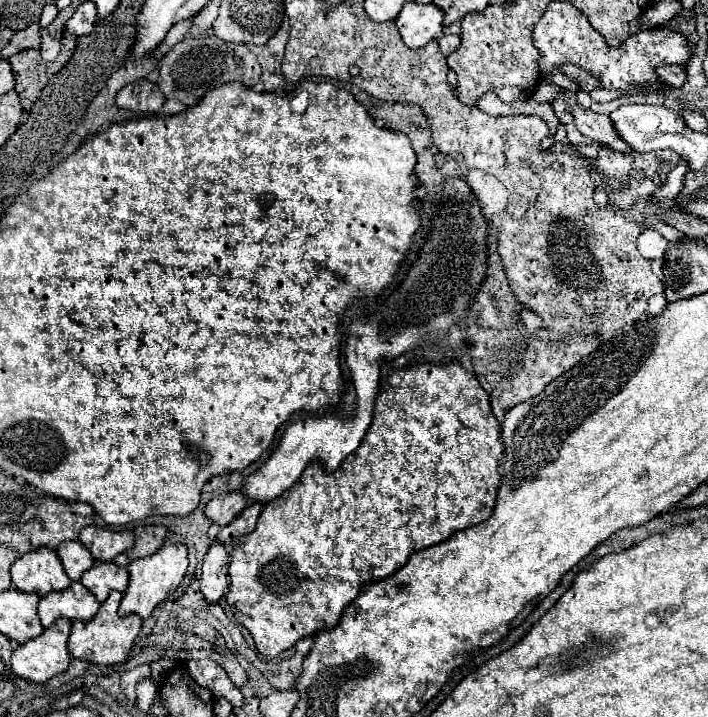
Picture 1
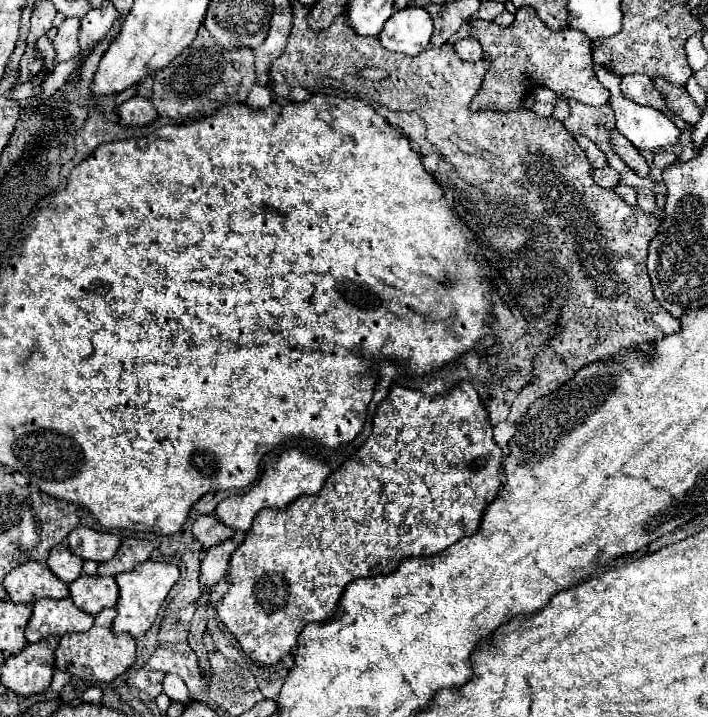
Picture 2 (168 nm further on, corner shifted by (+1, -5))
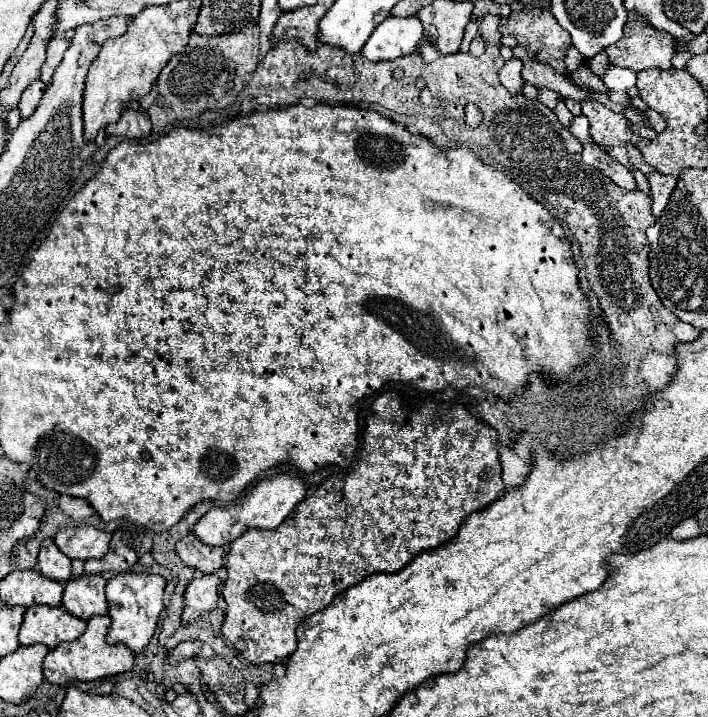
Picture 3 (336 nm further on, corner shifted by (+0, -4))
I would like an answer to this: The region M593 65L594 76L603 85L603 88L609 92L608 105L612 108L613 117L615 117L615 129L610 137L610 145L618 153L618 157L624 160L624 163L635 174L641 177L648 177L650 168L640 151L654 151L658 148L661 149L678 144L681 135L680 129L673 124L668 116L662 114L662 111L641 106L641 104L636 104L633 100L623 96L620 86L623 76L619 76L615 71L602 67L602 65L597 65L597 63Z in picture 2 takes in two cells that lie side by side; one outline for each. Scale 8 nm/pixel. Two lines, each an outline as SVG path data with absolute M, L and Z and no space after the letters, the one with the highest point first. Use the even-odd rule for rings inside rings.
M597 63L593 65L594 76L603 85L603 88L609 92L608 105L612 108L613 117L615 117L616 131L620 132L629 142L632 142L633 146L639 151L654 151L658 148L678 144L681 135L680 129L673 124L668 116L662 114L660 110L641 106L641 104L636 104L633 100L623 96L620 86L623 76L619 76L615 71L602 67L602 65L597 65Z
M613 130L610 137L610 145L618 153L618 157L624 160L624 163L629 166L635 174L641 177L648 177L650 168L641 152L633 146L632 142L629 142L627 138L624 138L620 132Z

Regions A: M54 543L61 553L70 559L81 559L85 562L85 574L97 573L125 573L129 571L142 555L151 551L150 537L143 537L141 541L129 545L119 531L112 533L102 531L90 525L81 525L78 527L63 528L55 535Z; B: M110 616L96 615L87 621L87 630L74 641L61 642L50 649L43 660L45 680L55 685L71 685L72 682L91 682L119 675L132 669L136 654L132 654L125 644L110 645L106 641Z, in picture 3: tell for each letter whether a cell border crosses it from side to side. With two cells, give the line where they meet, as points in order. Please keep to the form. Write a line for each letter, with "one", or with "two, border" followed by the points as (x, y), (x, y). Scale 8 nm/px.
A: two, border (111, 533), (107, 551), (100, 557), (87, 558), (83, 561)
B: one

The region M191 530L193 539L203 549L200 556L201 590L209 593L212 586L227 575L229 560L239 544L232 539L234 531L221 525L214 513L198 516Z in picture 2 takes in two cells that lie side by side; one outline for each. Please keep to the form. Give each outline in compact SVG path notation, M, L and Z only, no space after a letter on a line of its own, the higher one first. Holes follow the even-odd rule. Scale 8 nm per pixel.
M214 513L198 516L192 524L191 530L193 539L201 545L203 551L212 549L234 536L234 531L221 525Z
M230 539L212 549L203 551L200 556L199 578L202 593L211 592L212 586L218 584L227 575L229 560L238 545L233 539Z

